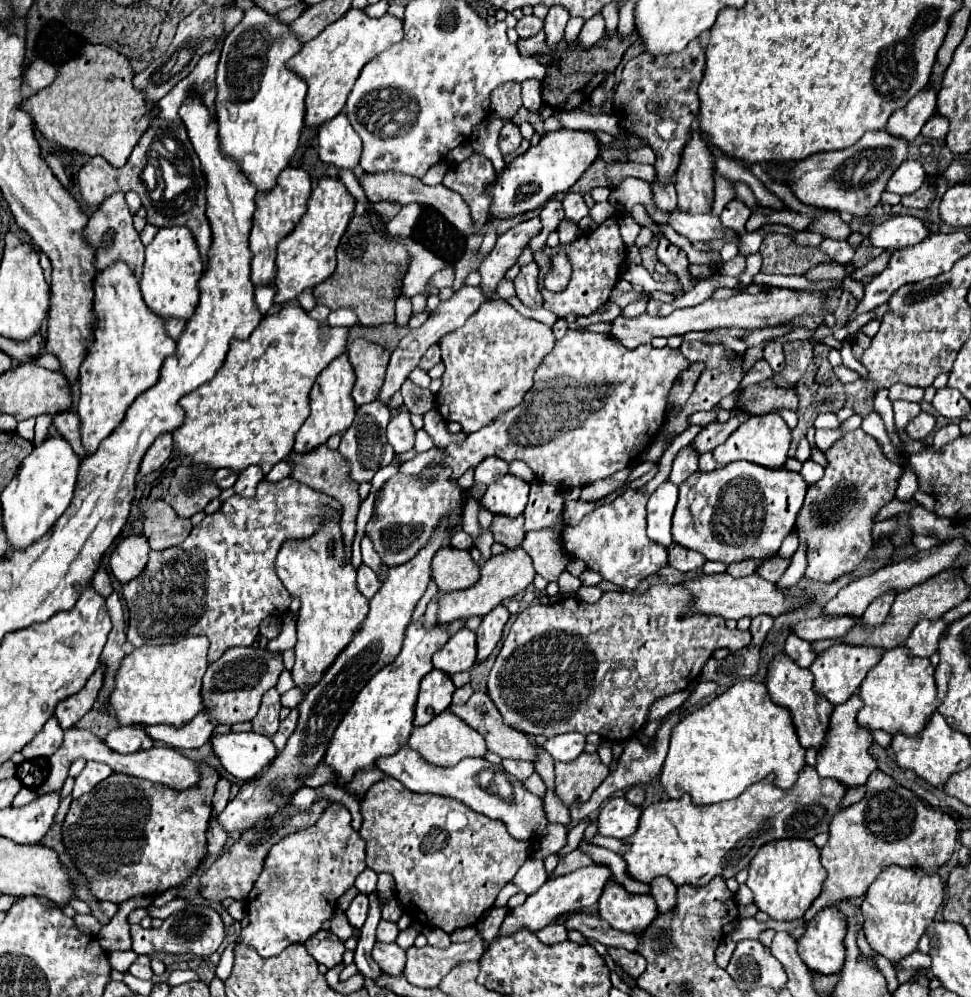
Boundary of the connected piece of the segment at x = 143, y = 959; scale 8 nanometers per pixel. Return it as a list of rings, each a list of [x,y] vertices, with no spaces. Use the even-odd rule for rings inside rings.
[[[138,956],[136,962],[128,968],[128,972],[136,978],[142,978],[142,980],[152,980],[154,972],[150,968],[150,956]]]

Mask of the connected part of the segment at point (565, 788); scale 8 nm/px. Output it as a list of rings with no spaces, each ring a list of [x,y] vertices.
[[[582,752],[572,762],[556,762],[556,794],[566,806],[586,802],[606,776],[608,766],[600,762],[598,754]]]

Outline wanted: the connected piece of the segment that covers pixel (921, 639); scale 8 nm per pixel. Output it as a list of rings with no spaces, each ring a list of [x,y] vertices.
[[[942,618],[936,620],[924,620],[918,622],[904,646],[908,648],[908,656],[918,656],[918,658],[930,658],[934,652],[938,652],[940,638],[946,634],[948,624]]]

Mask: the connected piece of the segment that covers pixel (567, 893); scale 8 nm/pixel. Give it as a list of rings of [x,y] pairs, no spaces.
[[[590,864],[588,868],[580,868],[572,874],[564,874],[564,876],[554,878],[554,880],[552,878],[546,880],[546,884],[538,892],[528,896],[522,906],[508,912],[508,916],[504,918],[504,922],[500,926],[498,936],[510,936],[510,934],[514,934],[522,928],[526,928],[530,932],[538,932],[544,926],[548,926],[550,922],[554,922],[556,918],[564,916],[564,914],[574,914],[574,912],[580,912],[582,908],[588,908],[588,906],[596,904],[608,878],[610,878],[610,870],[606,866]]]

